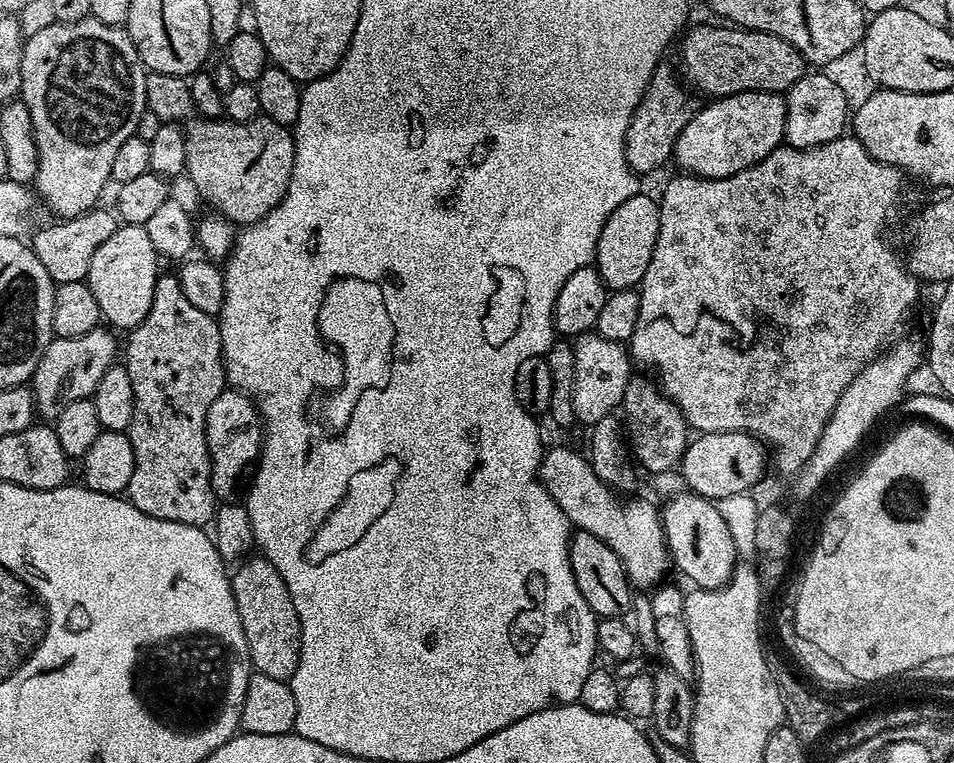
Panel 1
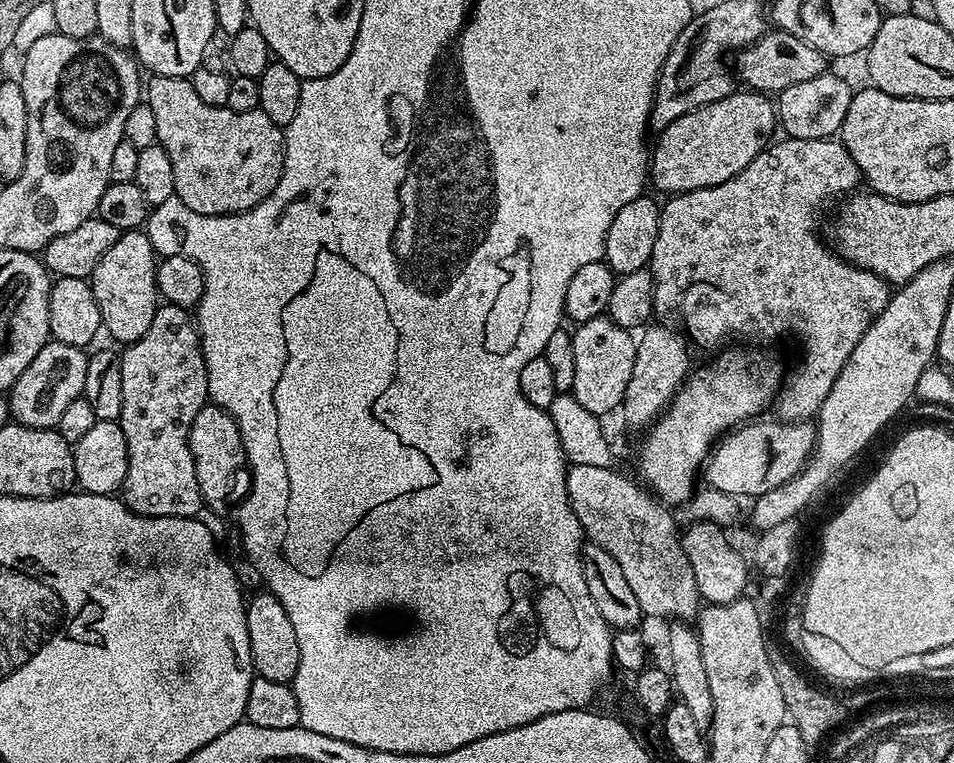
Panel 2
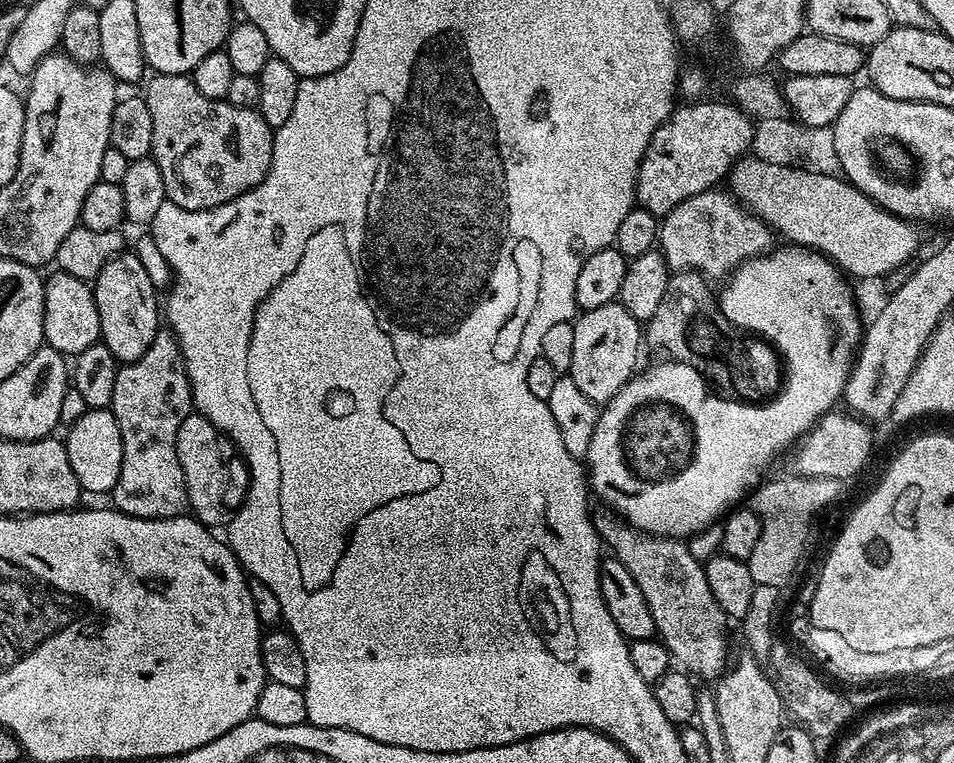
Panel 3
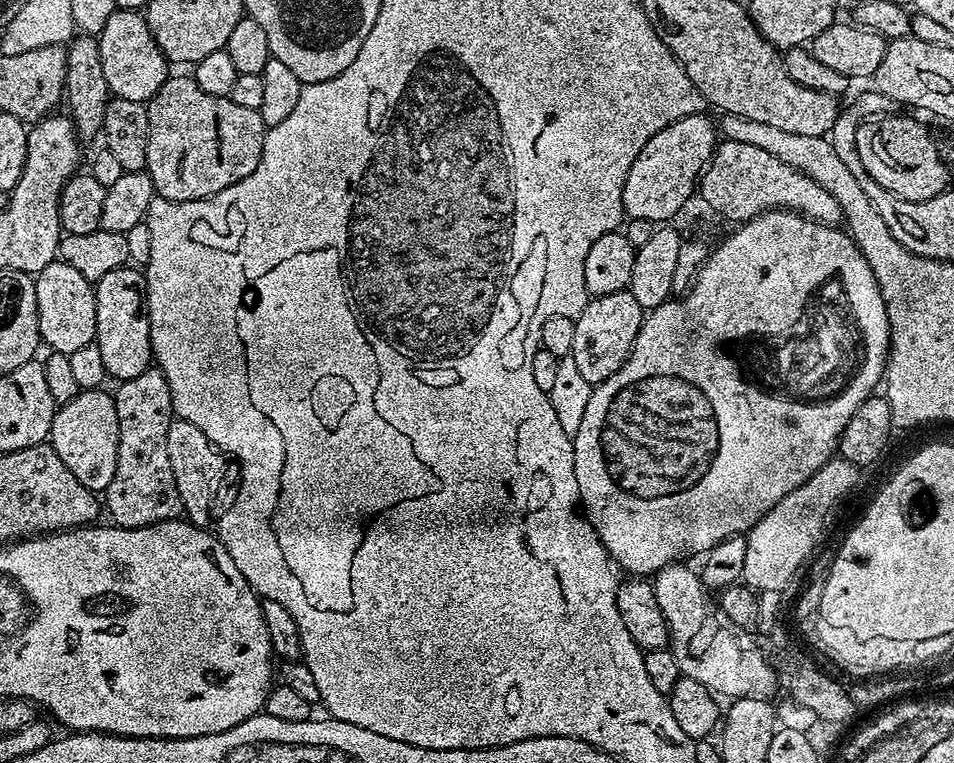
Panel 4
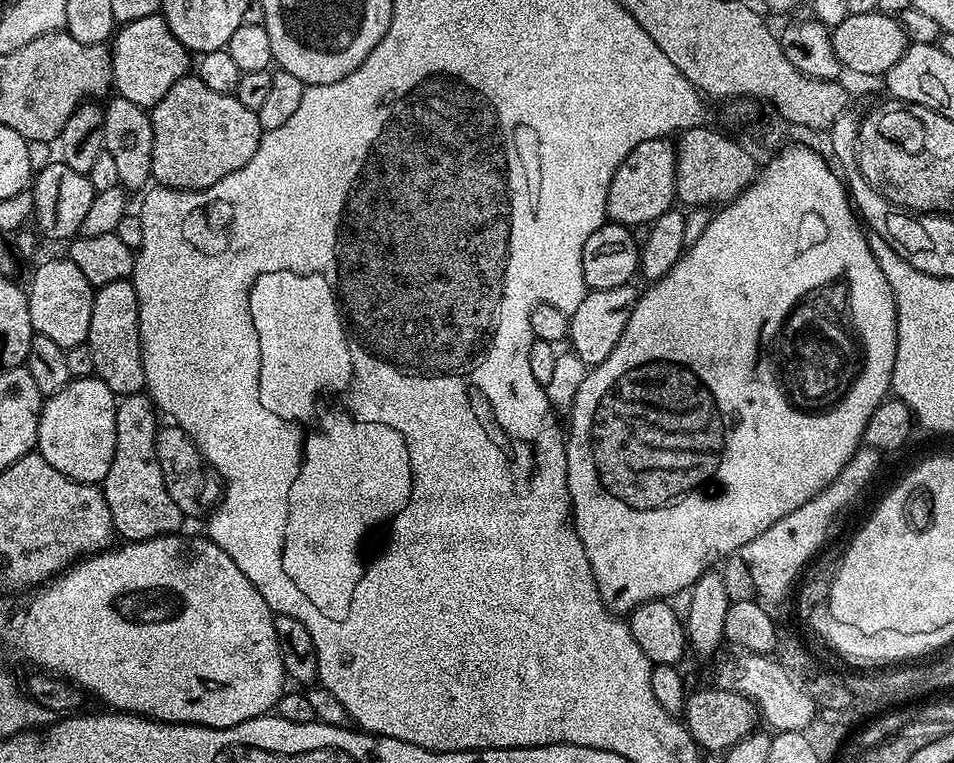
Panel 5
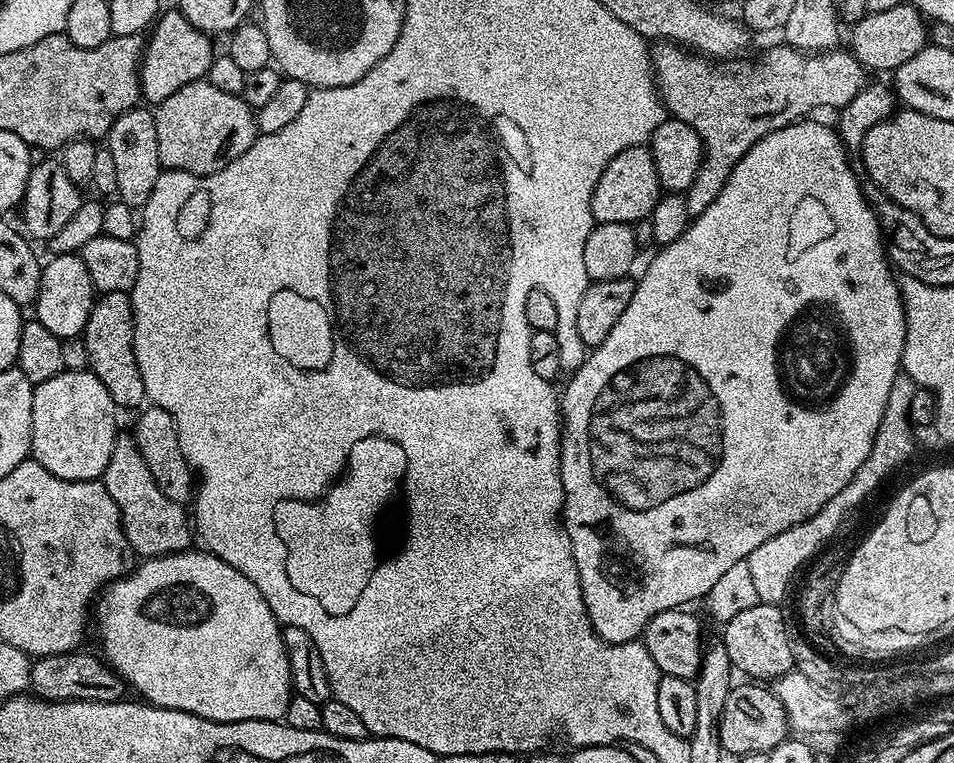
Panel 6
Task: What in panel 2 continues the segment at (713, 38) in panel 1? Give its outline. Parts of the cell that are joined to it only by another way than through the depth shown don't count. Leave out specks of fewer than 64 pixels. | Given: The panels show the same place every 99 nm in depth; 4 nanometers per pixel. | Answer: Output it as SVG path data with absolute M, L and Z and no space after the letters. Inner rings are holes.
M779 30L765 32L761 40L748 45L739 53L734 63L734 72L741 85L765 94L778 94L786 90L786 86L794 86L794 82L807 82L809 78L818 78L818 74L829 71L830 60L823 52L819 52L802 38L794 38L794 34L786 34Z

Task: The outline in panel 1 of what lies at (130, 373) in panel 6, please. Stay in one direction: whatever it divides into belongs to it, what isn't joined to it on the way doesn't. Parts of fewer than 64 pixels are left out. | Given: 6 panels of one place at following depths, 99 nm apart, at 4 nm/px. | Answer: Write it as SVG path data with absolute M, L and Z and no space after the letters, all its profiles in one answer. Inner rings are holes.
M121 223L114 234L110 234L108 241L94 253L86 283L90 294L94 294L98 302L98 310L105 325L113 329L131 330L141 324L146 314L150 314L158 275L156 260L156 247L154 242L150 242L147 227L143 224Z

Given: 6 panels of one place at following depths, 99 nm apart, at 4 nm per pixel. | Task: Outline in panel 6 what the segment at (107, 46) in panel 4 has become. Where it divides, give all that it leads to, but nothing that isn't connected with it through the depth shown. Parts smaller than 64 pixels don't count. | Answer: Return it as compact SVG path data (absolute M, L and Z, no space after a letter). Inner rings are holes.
M161 11L150 29L144 46L144 58L140 61L140 91L143 99L155 106L170 98L174 90L182 90L182 86L190 82L205 79L214 59L212 40L209 33L195 28L180 11Z

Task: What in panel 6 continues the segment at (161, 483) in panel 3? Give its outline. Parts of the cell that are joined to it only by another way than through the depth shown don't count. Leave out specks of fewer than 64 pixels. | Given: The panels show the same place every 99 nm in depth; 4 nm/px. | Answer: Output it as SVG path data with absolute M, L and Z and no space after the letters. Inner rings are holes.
M117 435L102 482L106 490L110 490L110 498L118 502L126 538L137 557L169 556L175 552L187 552L193 547L194 528L189 513L188 516L184 513L185 505L176 504L162 494L154 474L150 474L150 466L142 462L142 454L138 454L138 446L131 435Z

